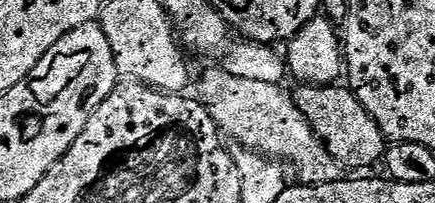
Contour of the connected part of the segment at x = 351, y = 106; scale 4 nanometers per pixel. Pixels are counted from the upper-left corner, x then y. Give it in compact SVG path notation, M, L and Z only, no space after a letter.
M305 83L297 86L296 98L300 111L307 116L308 123L311 124L315 131L316 136L322 141L326 149L334 157L334 160L338 163L343 170L346 169L362 169L358 171L366 171L369 165L374 165L383 160L388 148L388 140L382 134L382 129L376 123L376 119L372 114L366 110L360 103L360 99L349 88L343 87L338 89L337 84L333 85L308 85Z

